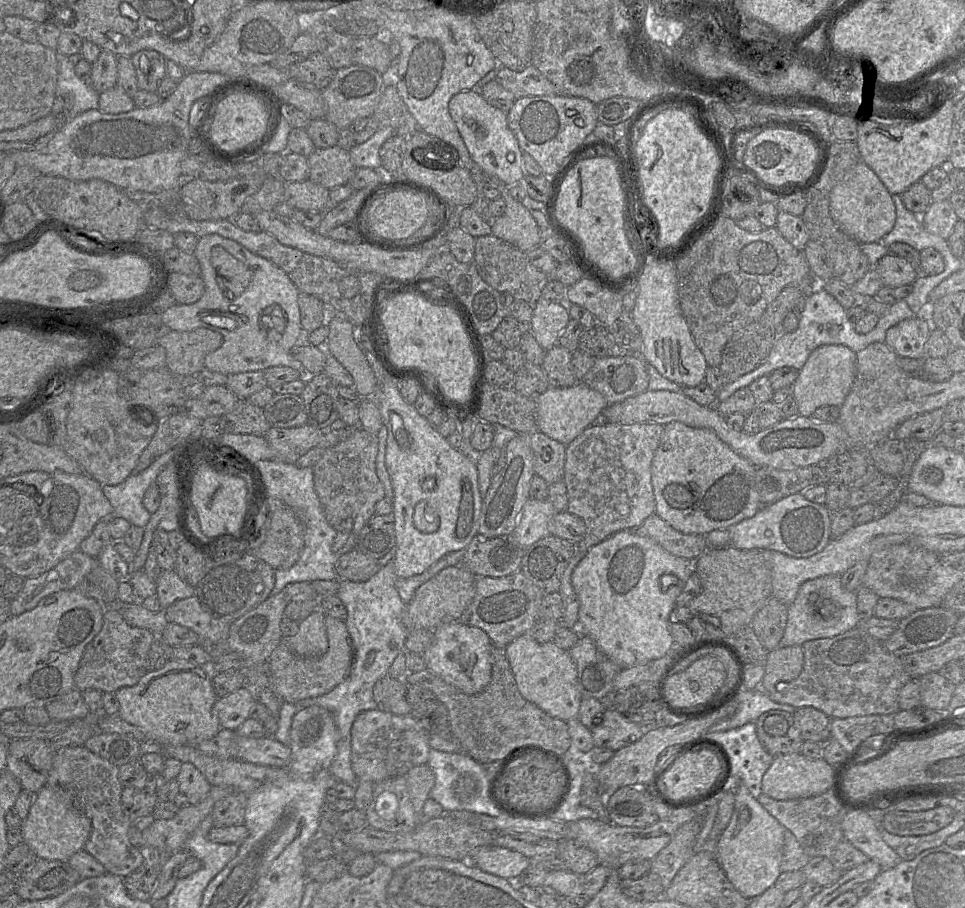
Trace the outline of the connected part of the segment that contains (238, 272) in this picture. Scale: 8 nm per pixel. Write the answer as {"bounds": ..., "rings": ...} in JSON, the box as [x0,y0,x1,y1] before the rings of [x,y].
{"bounds":[211,246,252,299],"rings":[[[220,246],[211,252],[211,263],[217,276],[216,281],[228,299],[239,297],[252,280],[252,271],[240,260]]]}

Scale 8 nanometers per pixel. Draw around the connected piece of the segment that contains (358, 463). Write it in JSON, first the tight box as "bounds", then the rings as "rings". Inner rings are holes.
{"bounds":[313,427,385,534],"rings":[[[357,427],[346,440],[325,449],[313,466],[316,493],[328,523],[337,532],[357,534],[376,514],[376,503],[385,497],[384,486],[376,474],[377,454],[377,435]]]}

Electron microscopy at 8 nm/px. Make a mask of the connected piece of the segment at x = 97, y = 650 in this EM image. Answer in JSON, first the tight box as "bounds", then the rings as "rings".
{"bounds":[75,609,157,693],"rings":[[[105,609],[102,629],[86,646],[75,674],[75,688],[80,692],[116,693],[121,688],[135,686],[149,671],[149,650],[157,637],[147,629],[129,625],[117,611]]]}

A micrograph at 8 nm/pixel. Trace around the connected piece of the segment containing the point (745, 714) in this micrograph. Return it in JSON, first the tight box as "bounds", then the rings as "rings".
{"bounds":[708,688,798,733],"rings":[[[761,688],[744,690],[737,699],[738,707],[736,713],[732,717],[712,725],[708,733],[727,731],[741,727],[749,722],[755,722],[760,715],[770,710],[782,710],[794,714],[798,709],[789,704],[774,702]]]}

